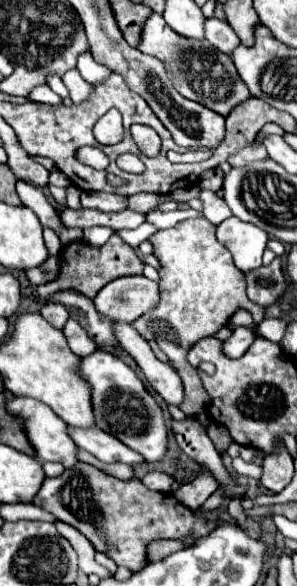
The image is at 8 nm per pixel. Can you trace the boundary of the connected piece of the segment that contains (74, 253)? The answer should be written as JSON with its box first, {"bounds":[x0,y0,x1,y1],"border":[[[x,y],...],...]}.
{"bounds":[38,234,142,300],"border":[[[112,234],[110,240],[100,246],[94,248],[90,244],[86,244],[84,240],[76,240],[64,246],[64,250],[60,252],[60,272],[56,276],[56,280],[40,284],[38,286],[38,294],[48,300],[54,292],[58,290],[76,290],[82,292],[88,298],[94,298],[98,294],[98,290],[102,286],[106,286],[110,280],[120,278],[120,276],[130,276],[130,274],[142,274],[142,260],[134,254],[134,248],[128,246],[126,242],[122,242],[122,238],[118,234]]]}

